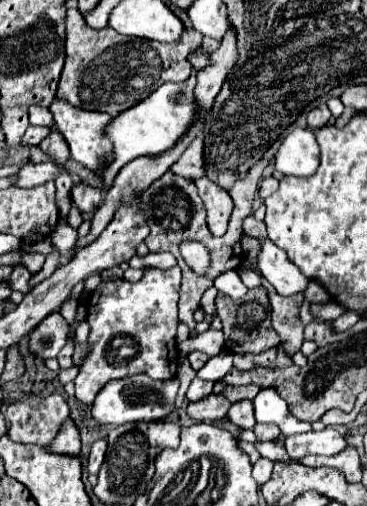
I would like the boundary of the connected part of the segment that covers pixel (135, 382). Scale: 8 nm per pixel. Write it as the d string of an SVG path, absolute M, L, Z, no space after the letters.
M146 374L112 380L112 384L106 384L106 388L102 388L102 392L98 392L98 396L92 404L92 416L100 424L108 424L108 426L166 420L176 410L178 388L180 388L178 378L170 378L170 380L162 382L162 380L152 380Z

